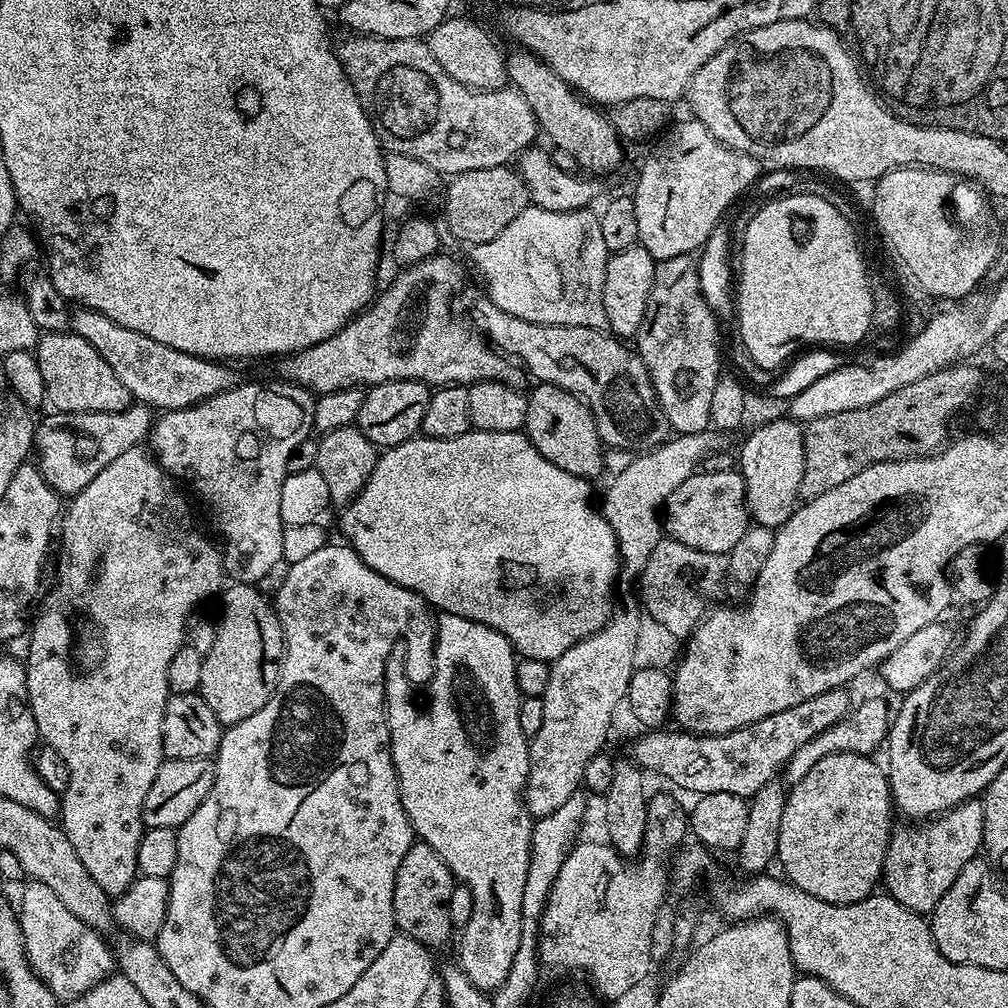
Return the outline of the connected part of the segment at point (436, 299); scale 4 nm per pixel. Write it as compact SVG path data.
M437 254L417 264L407 265L393 278L392 285L381 296L379 293L371 306L349 320L341 332L334 333L330 339L318 342L304 352L277 359L276 372L280 375L277 377L289 384L307 388L313 394L395 380L421 380L429 386L471 386L480 380L523 385L525 373L515 363L509 362L499 351L494 350L493 345L483 335L463 336L459 326L452 321L452 312L448 307L451 306L456 291L464 284L464 268L454 257L444 255Z

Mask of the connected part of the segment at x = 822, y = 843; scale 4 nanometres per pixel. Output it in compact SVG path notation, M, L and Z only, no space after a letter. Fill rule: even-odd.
M832 752L818 762L814 762L814 766L810 766L810 770L806 774L806 778L802 778L802 782L793 784L787 789L784 798L784 809L782 810L782 826L778 830L776 860L778 864L784 867L785 873L783 872L783 875L788 883L794 885L798 890L806 890L806 894L814 894L814 898L822 898L822 902L830 902L831 904L862 902L867 896L873 895L881 883L884 859L886 858L886 850L888 849L888 839L891 838L894 831L894 823L892 824L894 805L892 803L892 790L888 786L885 769L881 765L879 768L872 759L871 755L863 756L862 754L854 754L853 752Z

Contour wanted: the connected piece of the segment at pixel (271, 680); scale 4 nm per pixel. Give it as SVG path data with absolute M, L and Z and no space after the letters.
M229 583L223 589L224 601L220 604L220 625L216 628L216 637L212 640L208 652L203 653L202 678L198 695L214 710L214 718L222 726L231 726L258 714L262 706L272 696L276 682L280 679L280 661L286 651L284 647L284 627L276 617L276 609L269 597L261 594L260 589L251 584Z

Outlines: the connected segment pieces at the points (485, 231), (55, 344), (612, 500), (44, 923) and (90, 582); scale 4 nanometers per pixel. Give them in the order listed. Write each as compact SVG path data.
M490 166L486 170L466 170L451 177L447 181L448 193L444 196L444 220L448 223L448 228L467 246L475 246L490 242L491 239L498 237L502 230L509 226L514 218L521 214L524 208L529 207L530 197L528 188L524 185L524 180L519 171L513 170L508 166Z
M45 332L37 340L34 355L38 362L38 370L42 370L42 382L47 403L57 412L123 412L133 403L131 394L118 382L114 370L106 363L106 358L86 342L77 332Z
M711 431L694 434L673 435L657 448L649 452L633 455L630 466L621 473L613 475L604 492L602 515L616 536L618 560L624 563L624 572L633 578L639 577L647 562L655 552L658 542L666 536L662 519L664 504L703 465L710 453L717 451L717 437Z
M29 879L24 886L24 893L20 896L20 908L18 907L20 937L24 939L28 965L35 970L41 982L61 1002L67 1002L90 991L113 975L118 960L113 949L112 952L108 949L105 937L86 926L82 918L74 918L74 914L70 914L70 910L62 906L58 894L50 890L50 886L33 879Z
M137 446L126 450L126 454L118 454L94 482L86 486L78 495L67 501L62 512L62 523L58 528L58 544L64 547L60 556L60 569L56 572L56 585L44 596L40 604L40 613L35 613L30 624L32 641L28 644L28 660L24 664L26 674L26 690L28 704L34 714L34 722L39 739L47 747L52 748L62 758L68 771L68 785L62 793L58 823L64 829L66 838L70 838L70 846L74 846L82 866L90 873L90 878L102 886L102 890L110 898L115 898L128 891L128 887L138 875L138 846L145 834L142 819L142 802L154 786L154 774L158 774L160 765L166 757L162 746L162 718L169 698L168 671L170 662L174 662L174 654L185 647L184 635L188 632L188 619L199 604L204 604L212 595L219 593L226 584L224 557L221 549L216 548L196 529L196 520L192 517L192 508L186 497L180 493L181 485L176 477L166 471L143 447Z

